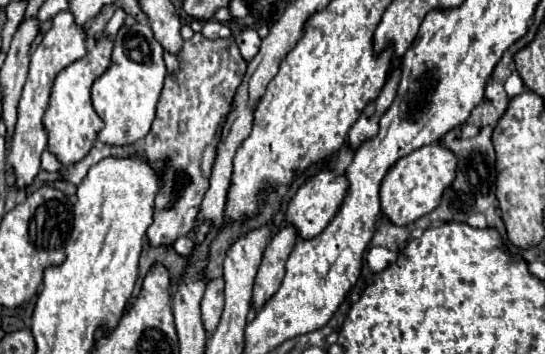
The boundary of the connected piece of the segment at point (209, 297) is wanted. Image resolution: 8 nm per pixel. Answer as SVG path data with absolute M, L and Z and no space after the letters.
M218 277L208 281L206 293L202 297L202 321L208 333L212 333L214 327L218 325L222 307L224 307L224 279Z

